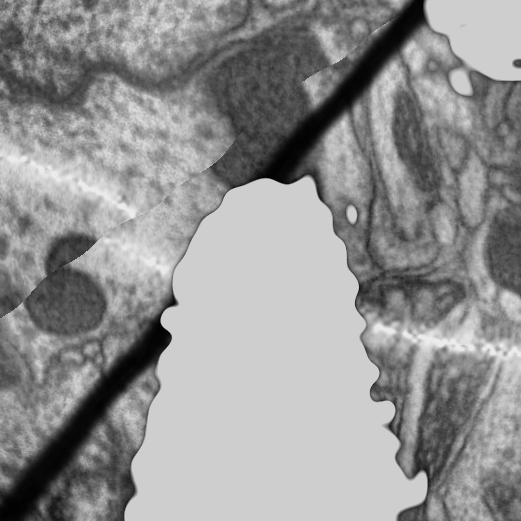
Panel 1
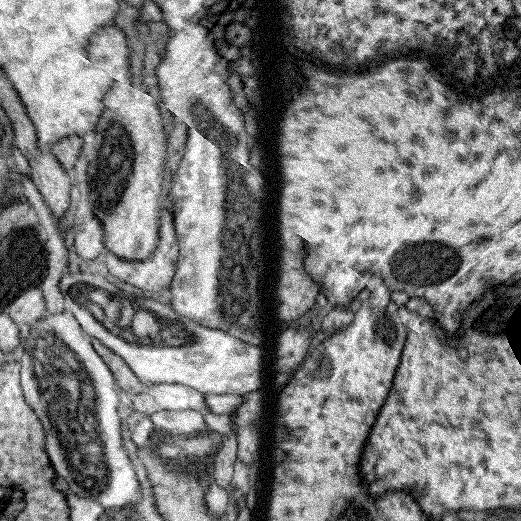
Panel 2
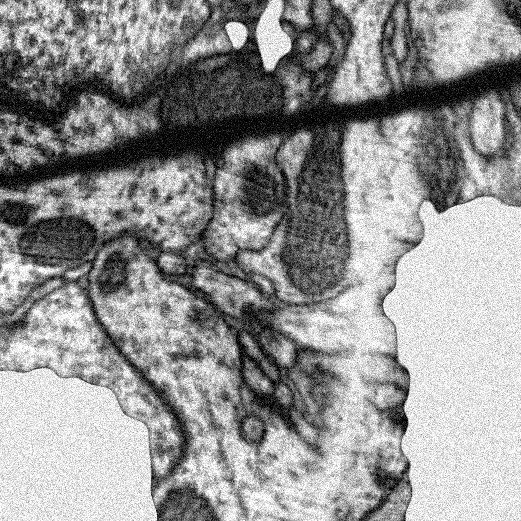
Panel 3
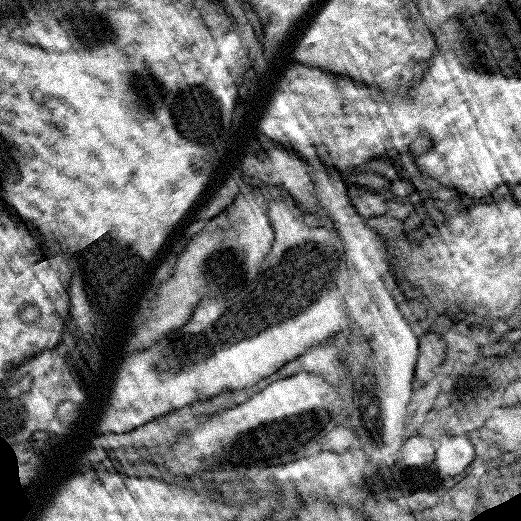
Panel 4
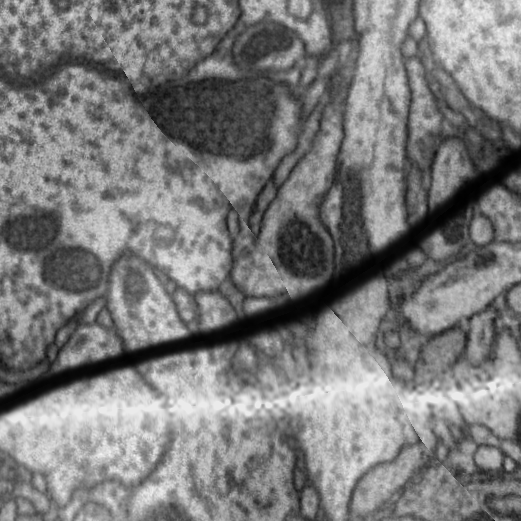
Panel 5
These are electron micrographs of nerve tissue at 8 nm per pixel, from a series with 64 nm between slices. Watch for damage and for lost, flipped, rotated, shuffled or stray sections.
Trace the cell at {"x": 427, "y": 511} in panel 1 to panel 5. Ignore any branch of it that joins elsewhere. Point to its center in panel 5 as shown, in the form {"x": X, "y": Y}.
{"x": 489, "y": 461}

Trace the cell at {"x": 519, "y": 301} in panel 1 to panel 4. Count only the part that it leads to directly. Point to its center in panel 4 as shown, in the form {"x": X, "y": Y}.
{"x": 417, "y": 449}

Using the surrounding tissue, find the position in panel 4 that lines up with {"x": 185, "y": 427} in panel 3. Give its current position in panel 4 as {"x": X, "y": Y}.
{"x": 399, "y": 85}

